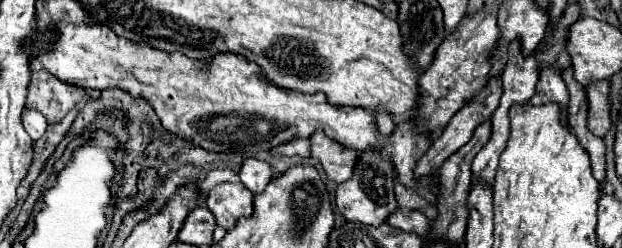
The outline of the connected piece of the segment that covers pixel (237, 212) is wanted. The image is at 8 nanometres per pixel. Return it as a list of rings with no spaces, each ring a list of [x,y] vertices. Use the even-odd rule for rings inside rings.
[[[217,184],[207,196],[207,208],[215,214],[217,226],[231,230],[239,218],[253,214],[253,194],[241,184]]]

